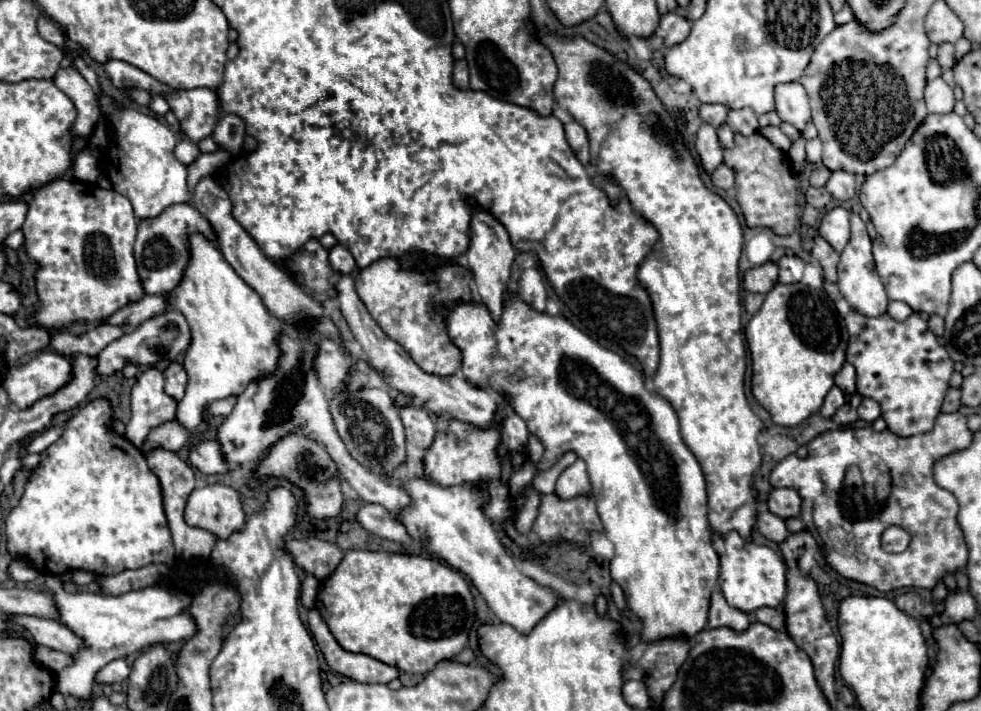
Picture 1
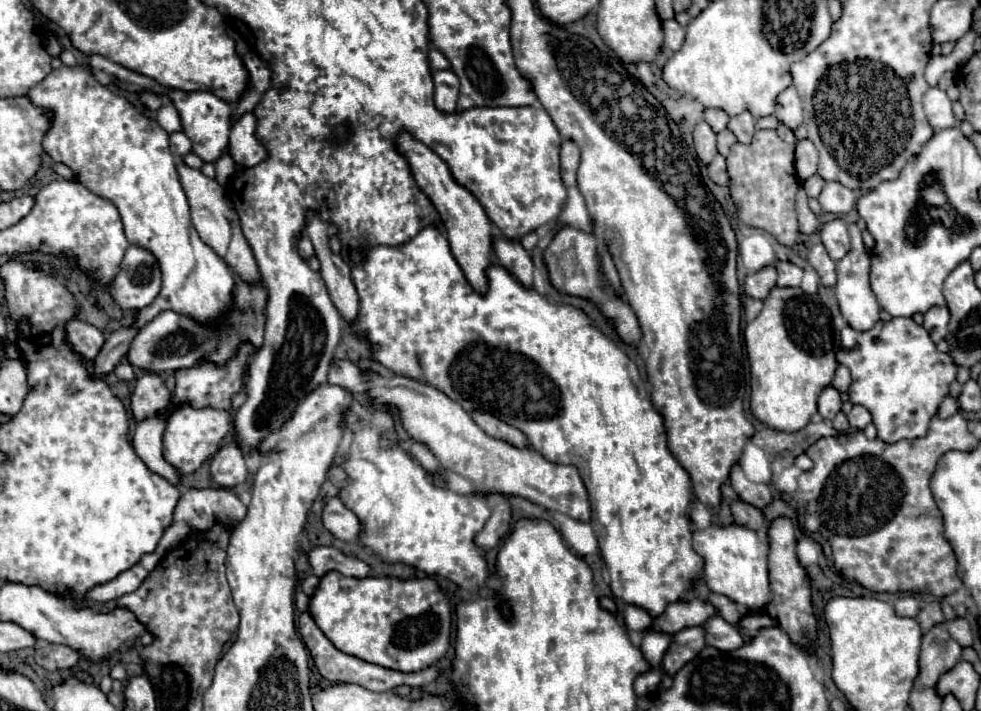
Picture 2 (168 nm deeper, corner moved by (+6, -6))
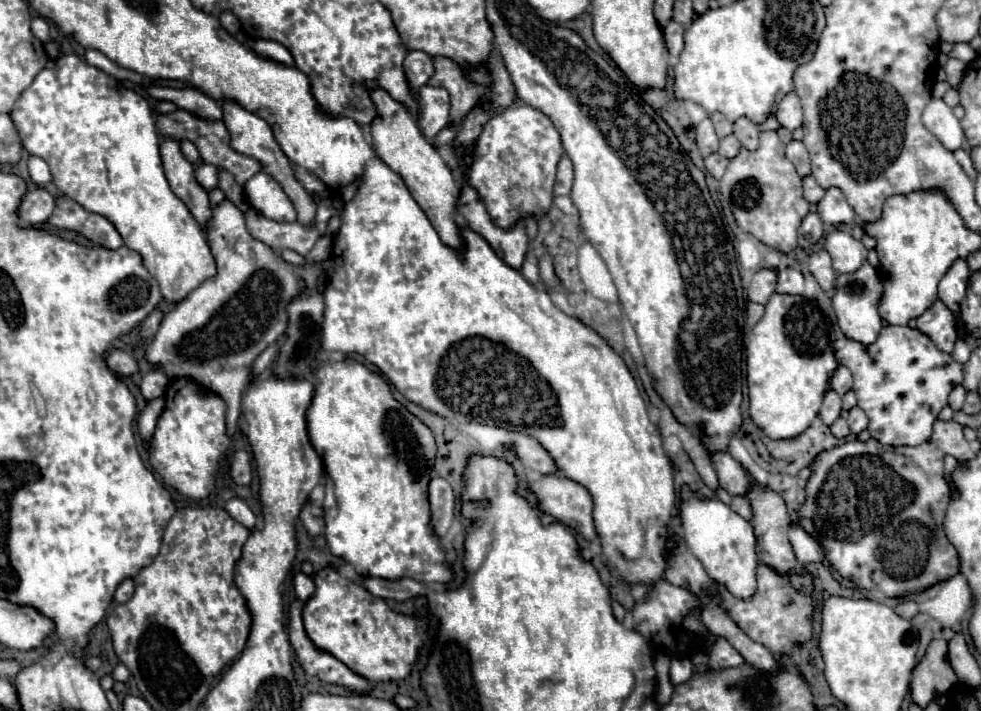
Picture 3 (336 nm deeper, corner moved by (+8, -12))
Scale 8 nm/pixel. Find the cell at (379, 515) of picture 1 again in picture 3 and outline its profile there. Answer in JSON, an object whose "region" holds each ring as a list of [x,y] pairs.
{"region":[[[307,502],[299,512],[299,520],[303,522],[303,526],[311,536],[323,532],[323,510],[319,506],[313,506]]]}

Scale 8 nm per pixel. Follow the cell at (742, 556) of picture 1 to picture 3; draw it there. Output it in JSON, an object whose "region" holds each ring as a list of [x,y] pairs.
{"region":[[[681,486],[681,528],[683,538],[687,540],[689,550],[695,558],[703,564],[705,572],[713,580],[723,580],[727,590],[733,596],[743,600],[751,598],[757,588],[755,568],[757,568],[757,554],[755,554],[755,534],[749,520],[733,512],[727,504],[719,498],[701,498],[689,486]]]}

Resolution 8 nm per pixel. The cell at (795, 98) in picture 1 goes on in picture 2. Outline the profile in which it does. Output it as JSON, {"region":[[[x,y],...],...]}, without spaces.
{"region":[[[793,86],[783,90],[777,96],[775,104],[775,118],[785,124],[791,130],[797,130],[797,126],[803,122],[803,108],[801,108],[801,98]]]}

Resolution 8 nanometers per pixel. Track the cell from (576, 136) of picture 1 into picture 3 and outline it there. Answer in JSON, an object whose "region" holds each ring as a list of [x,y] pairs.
{"region":[[[563,156],[557,164],[557,178],[555,178],[555,188],[553,194],[555,196],[565,196],[571,192],[571,184],[573,184],[573,164],[567,156]]]}

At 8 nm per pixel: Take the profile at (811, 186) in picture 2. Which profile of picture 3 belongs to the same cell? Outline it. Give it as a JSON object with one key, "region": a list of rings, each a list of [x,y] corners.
{"region":[[[805,176],[803,178],[803,196],[807,202],[819,202],[823,198],[825,190],[819,188],[819,184],[815,182],[813,176]]]}

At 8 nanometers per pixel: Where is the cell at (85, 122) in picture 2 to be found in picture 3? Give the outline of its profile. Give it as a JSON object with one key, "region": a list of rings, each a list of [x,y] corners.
{"region":[[[63,54],[55,60],[53,68],[43,68],[33,84],[21,92],[11,110],[11,118],[21,136],[23,148],[49,164],[53,184],[85,210],[101,214],[113,222],[125,246],[143,256],[145,268],[159,282],[161,294],[167,302],[183,300],[207,280],[207,276],[215,276],[215,260],[207,248],[199,222],[173,194],[165,178],[159,156],[159,134],[149,102],[141,94],[121,86],[117,78],[89,66],[79,56]]]}

